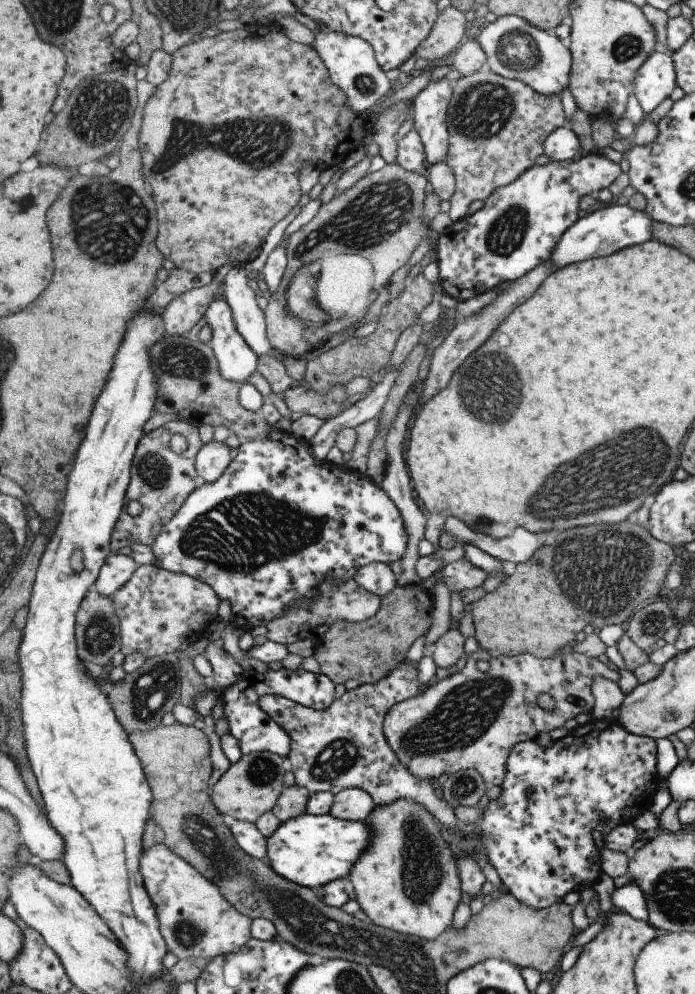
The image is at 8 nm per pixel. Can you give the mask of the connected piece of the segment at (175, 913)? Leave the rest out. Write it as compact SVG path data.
M165 843L143 852L141 866L146 889L158 909L168 950L179 960L226 956L239 952L253 938L253 919L233 906L215 881L201 874Z

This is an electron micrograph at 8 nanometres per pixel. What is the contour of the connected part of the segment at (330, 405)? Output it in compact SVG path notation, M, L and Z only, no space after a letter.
M305 383L294 384L283 394L287 408L300 416L315 415L327 420L341 414L341 406L347 400L344 386L338 386L327 395L321 395Z

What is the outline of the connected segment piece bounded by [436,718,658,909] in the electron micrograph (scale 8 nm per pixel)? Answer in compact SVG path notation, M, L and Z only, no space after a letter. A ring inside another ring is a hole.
M613 718L603 720L591 720L584 725L578 725L567 734L555 740L555 743L550 748L542 748L533 741L525 741L517 743L511 747L510 752L505 763L506 771L504 772L504 779L499 787L501 788L501 795L493 801L489 801L487 809L483 811L483 818L481 822L461 824L459 829L455 832L444 831L441 828L441 823L436 823L440 826L440 837L451 847L458 857L459 853L473 853L474 859L477 862L487 858L491 866L497 872L500 883L504 890L512 894L520 903L526 904L534 909L542 909L548 907L554 902L559 902L567 892L580 892L584 889L590 888L593 882L599 878L602 872L599 866L599 852L593 839L590 836L591 830L598 830L601 834L606 833L611 827L620 825L621 823L629 823L642 811L651 805L652 796L657 791L657 774L656 774L656 744L655 741L649 737L638 737L628 732ZM599 818L603 818L603 826L598 827L597 822Z

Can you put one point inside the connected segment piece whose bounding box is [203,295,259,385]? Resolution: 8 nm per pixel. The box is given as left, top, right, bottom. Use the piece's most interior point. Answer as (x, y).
(237, 360)

